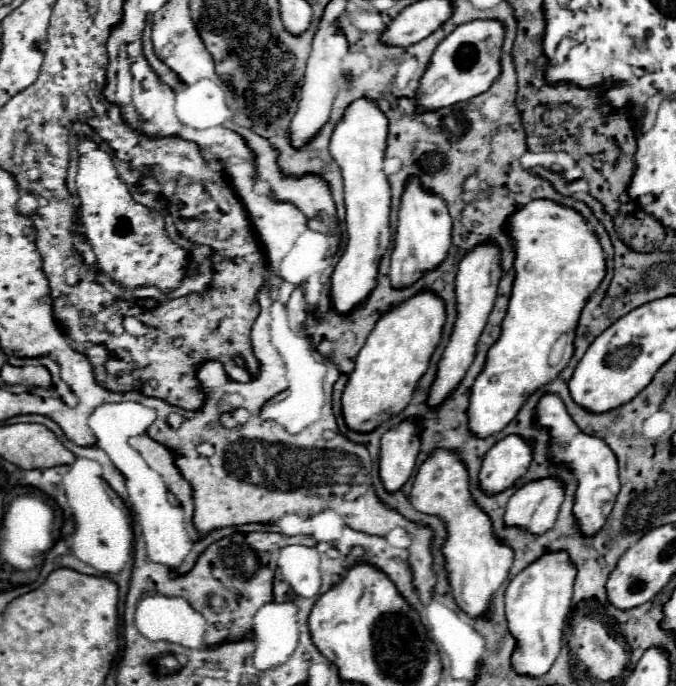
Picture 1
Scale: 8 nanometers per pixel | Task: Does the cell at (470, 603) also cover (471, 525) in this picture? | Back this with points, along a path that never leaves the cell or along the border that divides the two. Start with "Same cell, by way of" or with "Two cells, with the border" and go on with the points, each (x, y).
Same cell, by way of (471, 562)

